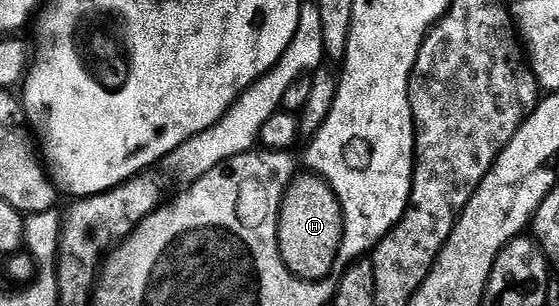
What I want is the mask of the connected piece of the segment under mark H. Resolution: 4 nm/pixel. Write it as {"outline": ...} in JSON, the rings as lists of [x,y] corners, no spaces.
{"outline":[[[313,173],[296,176],[285,191],[277,224],[277,243],[285,267],[297,279],[321,282],[338,262],[344,235],[344,215],[340,199],[326,180]]]}

